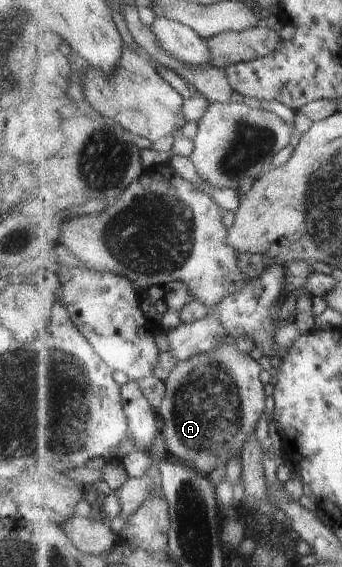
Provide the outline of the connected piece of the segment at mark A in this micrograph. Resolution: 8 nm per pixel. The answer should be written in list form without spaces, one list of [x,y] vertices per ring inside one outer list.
[[[233,340],[177,365],[161,409],[165,419],[162,433],[169,453],[207,475],[219,465],[226,466],[231,457],[241,457],[245,444],[255,437],[267,407],[261,373],[263,365],[259,360],[241,351]]]

